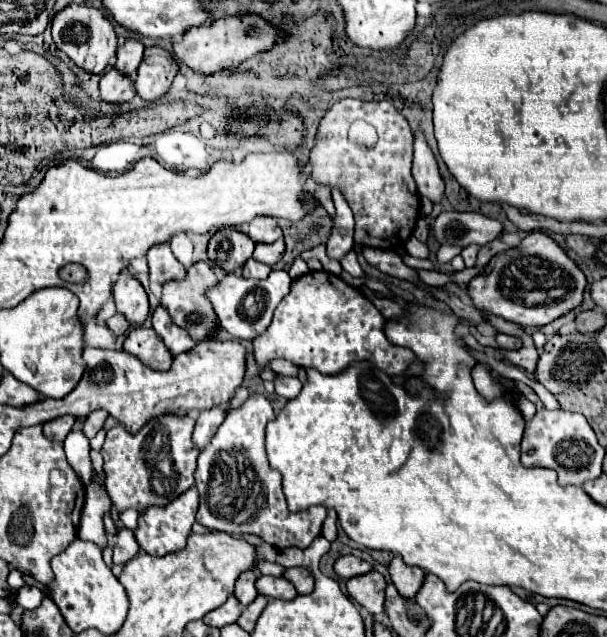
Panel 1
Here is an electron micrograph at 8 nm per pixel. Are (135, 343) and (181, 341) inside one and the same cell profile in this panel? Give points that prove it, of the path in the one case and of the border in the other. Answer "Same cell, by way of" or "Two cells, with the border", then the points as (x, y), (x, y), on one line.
Two cells, with the border (152, 327), (155, 330), (155, 333), (161, 338), (161, 341), (165, 344), (165, 347), (167, 347), (167, 349), (169, 349), (169, 351), (174, 356)

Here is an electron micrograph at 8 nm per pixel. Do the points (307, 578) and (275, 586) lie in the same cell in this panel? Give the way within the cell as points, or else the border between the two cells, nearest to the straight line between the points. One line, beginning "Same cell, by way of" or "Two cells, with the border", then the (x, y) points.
Two cells, with the border (283, 576), (285, 577), (285, 579), (288, 579), (295, 586), (295, 589), (298, 591), (298, 594)

